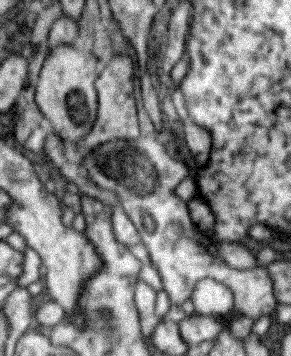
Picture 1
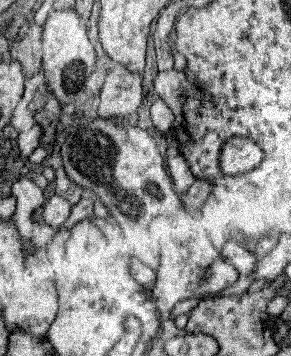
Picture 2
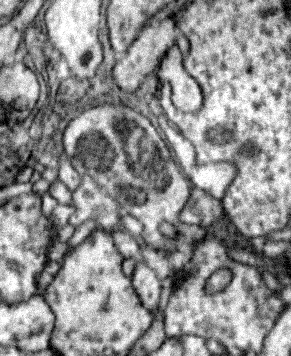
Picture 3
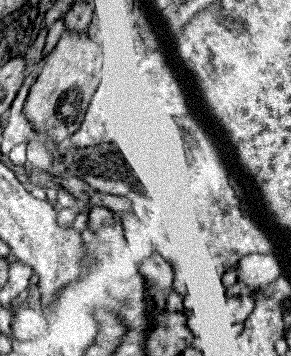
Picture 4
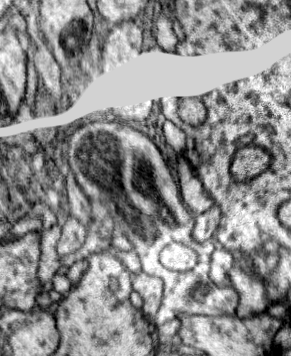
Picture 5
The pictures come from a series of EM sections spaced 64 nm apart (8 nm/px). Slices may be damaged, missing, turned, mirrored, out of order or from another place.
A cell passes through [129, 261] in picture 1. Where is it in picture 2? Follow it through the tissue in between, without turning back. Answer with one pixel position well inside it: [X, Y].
[97, 294]

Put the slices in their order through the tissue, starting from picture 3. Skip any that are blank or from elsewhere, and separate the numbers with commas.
3, 5, 2, 4, 1

